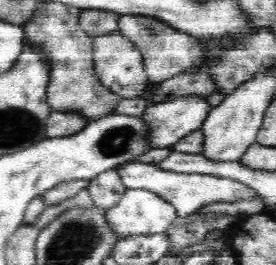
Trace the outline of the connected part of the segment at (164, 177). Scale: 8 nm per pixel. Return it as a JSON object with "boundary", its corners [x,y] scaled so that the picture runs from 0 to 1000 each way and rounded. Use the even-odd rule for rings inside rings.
{"boundary":[[[522,611],[428,619],[417,642],[460,713],[522,713],[533,725],[580,736],[634,785],[645,819],[674,819],[688,804],[707,804],[736,774],[754,774],[754,766],[775,766],[779,758],[909,755],[913,747],[938,755],[935,725],[920,725],[913,706],[812,668],[627,653],[623,645],[572,634],[565,619]]]}

